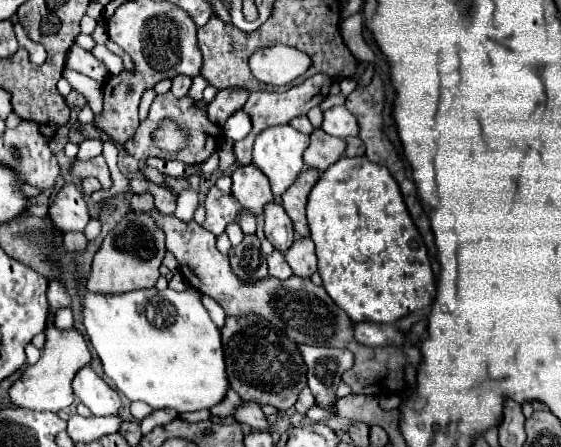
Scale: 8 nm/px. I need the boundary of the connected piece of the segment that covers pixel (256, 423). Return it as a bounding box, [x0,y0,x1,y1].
[235,402,271,430]

